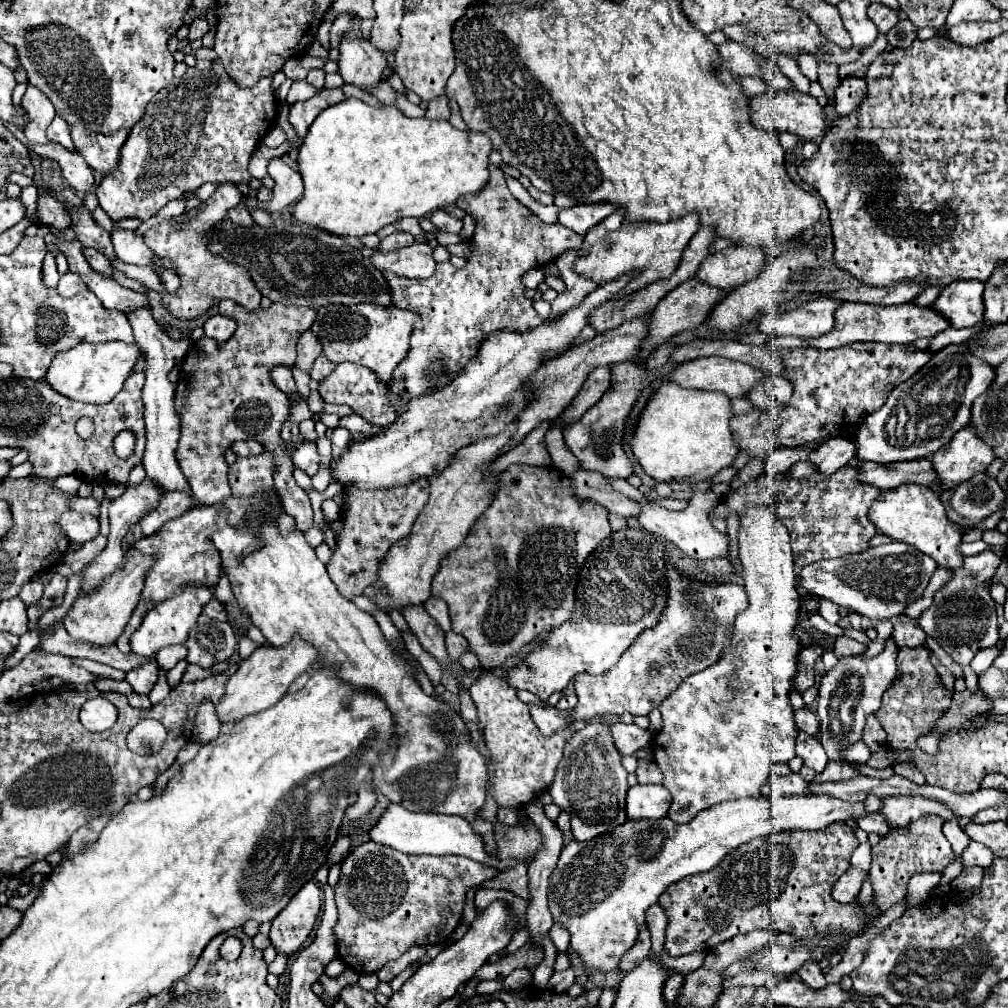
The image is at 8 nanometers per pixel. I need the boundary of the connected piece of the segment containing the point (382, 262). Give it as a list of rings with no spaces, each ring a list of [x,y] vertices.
[[[413,243],[411,247],[403,247],[391,253],[377,253],[371,259],[377,269],[393,271],[407,279],[429,279],[437,265],[427,243]]]

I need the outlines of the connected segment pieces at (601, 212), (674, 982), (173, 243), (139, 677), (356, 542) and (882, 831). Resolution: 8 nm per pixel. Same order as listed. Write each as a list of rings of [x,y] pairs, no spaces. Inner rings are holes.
[[[597,203],[597,205],[577,205],[571,209],[563,209],[559,213],[559,223],[579,235],[587,233],[593,225],[603,221],[607,215],[611,215],[617,209],[617,205],[607,205],[607,203]]]
[[[675,974],[672,976],[667,978],[663,987],[663,996],[669,1007],[673,1006],[674,1001],[677,1000],[679,989],[681,988],[681,985],[684,981],[684,977],[680,974]]]
[[[223,183],[223,185],[219,185],[217,193],[213,197],[209,197],[203,207],[199,207],[197,217],[193,217],[189,221],[183,221],[183,215],[181,217],[173,217],[173,219],[153,227],[145,235],[145,243],[157,255],[173,259],[173,263],[177,265],[177,271],[179,271],[179,277],[181,277],[181,287],[179,287],[179,291],[175,295],[167,293],[156,273],[150,267],[130,265],[119,259],[112,262],[113,266],[126,277],[144,283],[147,287],[163,295],[163,303],[169,309],[169,313],[173,317],[179,317],[179,319],[185,319],[185,321],[199,317],[211,305],[215,305],[217,301],[223,301],[223,299],[233,299],[235,303],[243,305],[249,311],[259,309],[261,293],[257,291],[257,287],[253,287],[253,281],[245,273],[245,267],[237,267],[237,263],[225,263],[221,257],[215,257],[213,253],[209,253],[207,247],[205,247],[207,233],[211,233],[213,227],[219,225],[223,217],[227,217],[227,209],[235,207],[241,199],[243,199],[243,195],[241,195],[241,191],[235,185]],[[231,195],[235,195],[235,197],[231,197]],[[179,219],[181,219],[181,227],[179,227]],[[185,269],[189,269],[189,271],[185,271]]]
[[[147,663],[137,671],[129,671],[127,673],[127,683],[133,687],[135,693],[149,695],[149,691],[157,683],[157,677],[159,677],[159,667],[155,663]]]
[[[419,479],[405,487],[391,487],[385,491],[361,491],[355,487],[345,487],[343,495],[347,501],[347,507],[341,511],[341,521],[345,527],[337,539],[337,549],[327,565],[327,573],[339,591],[347,599],[353,599],[355,595],[361,595],[365,587],[377,583],[379,559],[385,557],[385,551],[409,535],[417,515],[429,499],[429,481]]]
[[[879,812],[870,813],[865,817],[857,818],[856,821],[858,827],[862,830],[867,833],[876,833],[881,837],[885,836],[890,830],[890,826],[885,817]]]

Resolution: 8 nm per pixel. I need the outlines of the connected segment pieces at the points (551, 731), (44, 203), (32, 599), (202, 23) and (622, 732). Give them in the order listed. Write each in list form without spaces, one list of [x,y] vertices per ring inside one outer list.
[[[529,705],[529,709],[531,709],[531,717],[533,717],[535,725],[539,727],[541,735],[545,735],[545,737],[555,735],[557,731],[569,727],[569,723],[571,723],[571,713],[573,713],[571,709],[559,711],[557,707],[551,707],[551,705],[547,705],[547,707]]]
[[[47,191],[39,197],[39,209],[37,209],[37,215],[43,223],[63,231],[63,229],[69,229],[71,227],[71,219],[67,215],[67,211],[63,209],[63,205],[51,197]]]
[[[25,583],[25,587],[19,593],[19,597],[25,605],[37,603],[41,599],[41,595],[43,595],[43,585],[41,583]]]
[[[195,19],[191,25],[189,25],[189,41],[195,41],[195,39],[201,39],[205,33],[209,31],[209,25],[205,19]]]
[[[617,723],[613,727],[613,739],[615,739],[615,745],[621,755],[633,755],[635,751],[639,751],[651,743],[653,733],[649,729],[641,729],[635,723],[631,723],[631,725]]]

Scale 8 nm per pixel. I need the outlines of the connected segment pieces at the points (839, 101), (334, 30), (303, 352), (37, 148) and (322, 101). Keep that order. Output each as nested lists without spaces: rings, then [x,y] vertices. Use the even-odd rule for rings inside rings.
[[[847,77],[835,89],[835,109],[837,109],[837,113],[849,115],[865,99],[865,93],[867,93],[867,85],[865,85],[864,78]]]
[[[339,15],[339,19],[335,19],[333,27],[331,27],[331,47],[337,49],[341,39],[345,35],[349,35],[353,31],[353,25],[351,25],[351,17],[349,15]]]
[[[305,331],[305,335],[301,335],[301,339],[297,341],[297,361],[295,365],[309,373],[315,359],[321,355],[321,343],[317,343],[317,339],[313,339],[311,331]]]
[[[29,143],[29,149],[37,155],[57,155],[57,163],[63,169],[63,177],[67,179],[67,183],[79,191],[79,193],[87,193],[91,191],[95,179],[93,179],[93,169],[85,163],[85,159],[81,159],[79,153],[69,153],[65,147],[57,145],[57,143]]]
[[[337,87],[337,89],[323,89],[319,91],[315,97],[303,101],[303,103],[295,103],[289,109],[289,123],[291,127],[297,131],[299,137],[303,137],[309,131],[309,125],[313,123],[313,119],[327,107],[337,105],[345,99],[345,93]],[[331,99],[331,101],[329,101]]]

